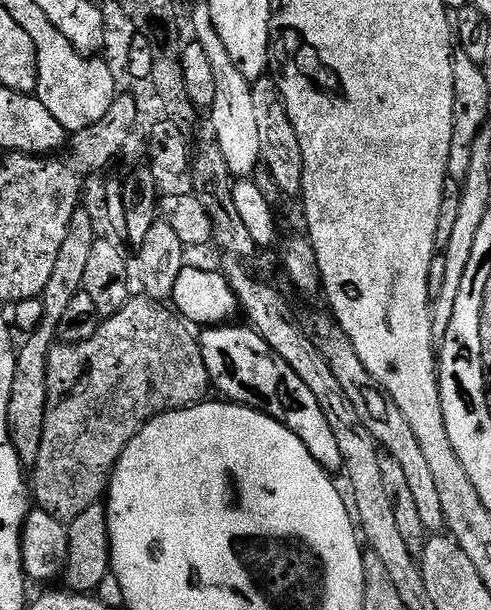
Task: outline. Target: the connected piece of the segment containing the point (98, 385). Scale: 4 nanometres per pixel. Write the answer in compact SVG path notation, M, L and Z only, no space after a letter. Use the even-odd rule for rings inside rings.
M130 297L119 313L101 322L95 337L87 337L82 343L54 345L47 361L49 396L43 421L43 445L39 445L37 464L31 469L31 495L40 511L51 513L51 517L66 525L73 523L79 513L102 502L123 449L127 449L144 423L168 411L181 411L206 402L205 394L211 391L209 374L203 365L198 336L189 330L190 324L164 302Z

